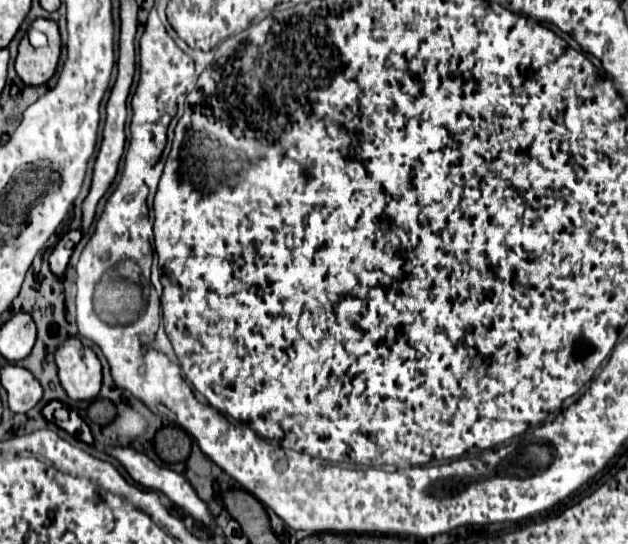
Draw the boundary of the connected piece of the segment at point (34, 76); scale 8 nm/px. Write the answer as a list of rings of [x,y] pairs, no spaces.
[[[38,18],[32,22],[32,28],[48,36],[48,46],[34,48],[24,36],[18,48],[18,56],[16,56],[16,72],[24,84],[40,86],[40,84],[46,84],[54,76],[58,60],[60,60],[62,42],[60,42],[58,24],[54,20]]]

